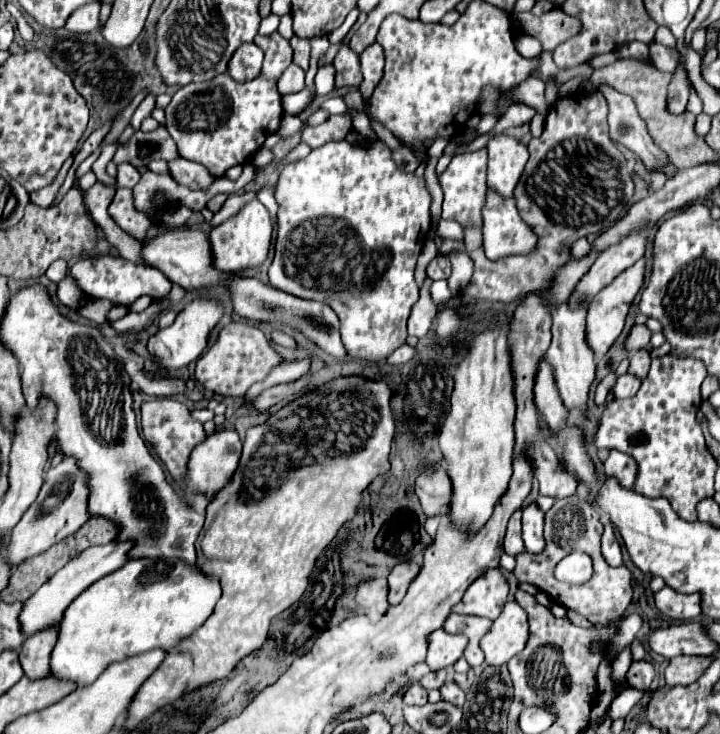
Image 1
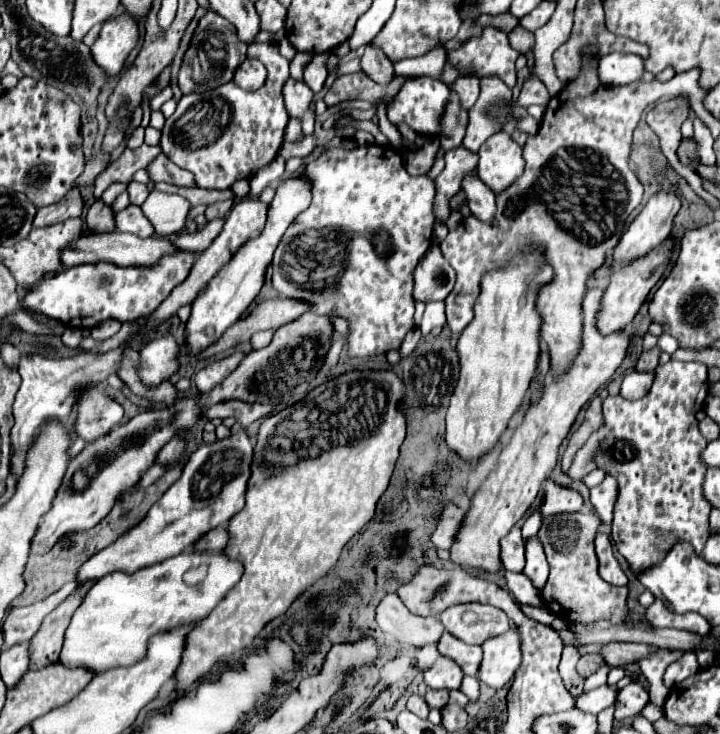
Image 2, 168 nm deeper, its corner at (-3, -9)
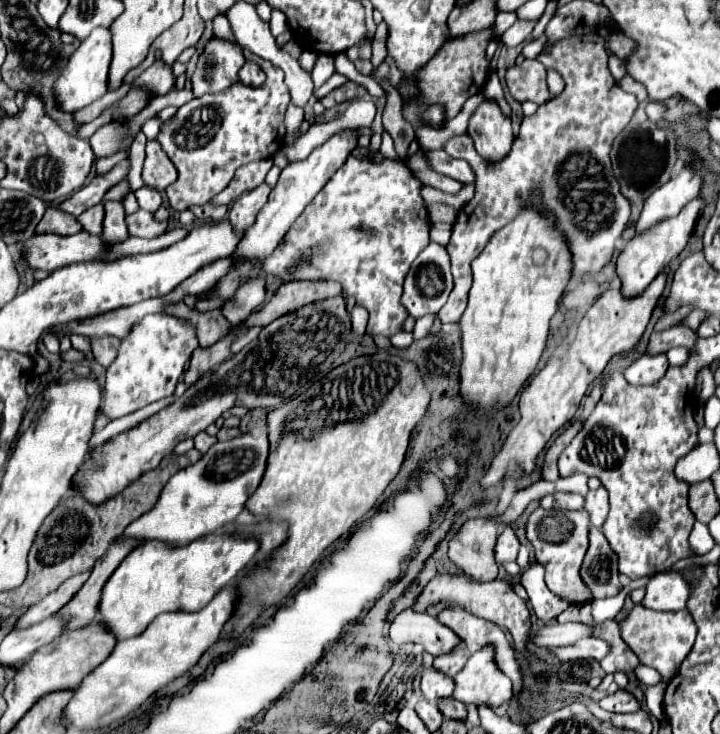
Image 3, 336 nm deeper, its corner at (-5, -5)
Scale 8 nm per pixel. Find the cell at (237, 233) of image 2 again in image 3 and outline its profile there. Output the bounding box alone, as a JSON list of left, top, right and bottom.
[230,184,270,232]

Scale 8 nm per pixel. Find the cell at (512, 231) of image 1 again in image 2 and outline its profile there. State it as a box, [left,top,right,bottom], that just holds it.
[462,172,496,222]

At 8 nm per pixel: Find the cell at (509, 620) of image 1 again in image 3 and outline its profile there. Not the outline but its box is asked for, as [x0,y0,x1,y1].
[452,646,512,710]

